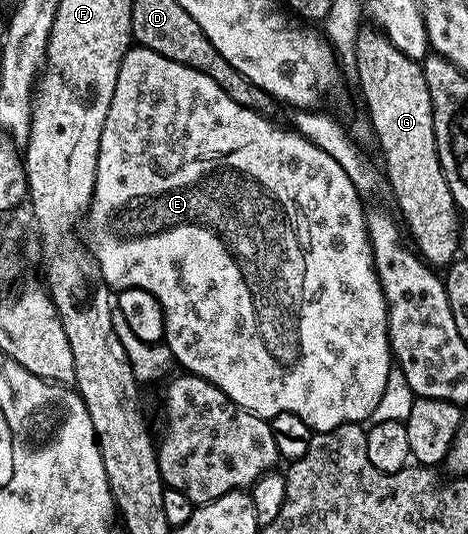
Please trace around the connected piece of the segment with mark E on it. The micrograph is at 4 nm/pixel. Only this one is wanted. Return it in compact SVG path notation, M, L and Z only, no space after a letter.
M134 45L123 56L123 64L119 68L119 76L115 84L115 96L111 96L111 108L107 112L107 120L103 124L103 136L99 136L95 186L87 215L90 242L88 242L88 245L91 247L94 260L97 261L97 267L101 269L101 278L105 281L106 286L116 288L118 291L129 287L145 289L155 296L159 304L162 305L163 316L165 317L163 342L169 346L176 365L181 365L180 369L182 371L198 374L200 378L206 378L211 384L220 388L235 404L239 404L245 410L249 410L266 420L272 420L280 414L294 414L302 418L314 432L334 430L348 422L361 424L371 418L375 406L379 404L391 367L389 311L385 309L385 297L377 279L377 270L373 266L373 249L369 243L369 233L365 223L367 210L366 207L361 207L362 195L358 194L355 184L351 184L347 172L343 172L343 168L339 168L339 164L335 164L335 160L331 160L331 156L327 156L327 152L323 152L323 148L311 144L302 134L298 134L292 128L284 130L283 127L276 126L272 122L273 120L272 117L255 112L251 108L243 108L239 104L235 104L235 100L231 100L231 96L227 96L227 92L223 92L223 88L219 88L219 84L215 84L215 80L211 80L211 76L203 76L203 72L195 72L195 68L187 68L175 60L167 60L167 56L159 56L159 52L149 50L145 46Z

